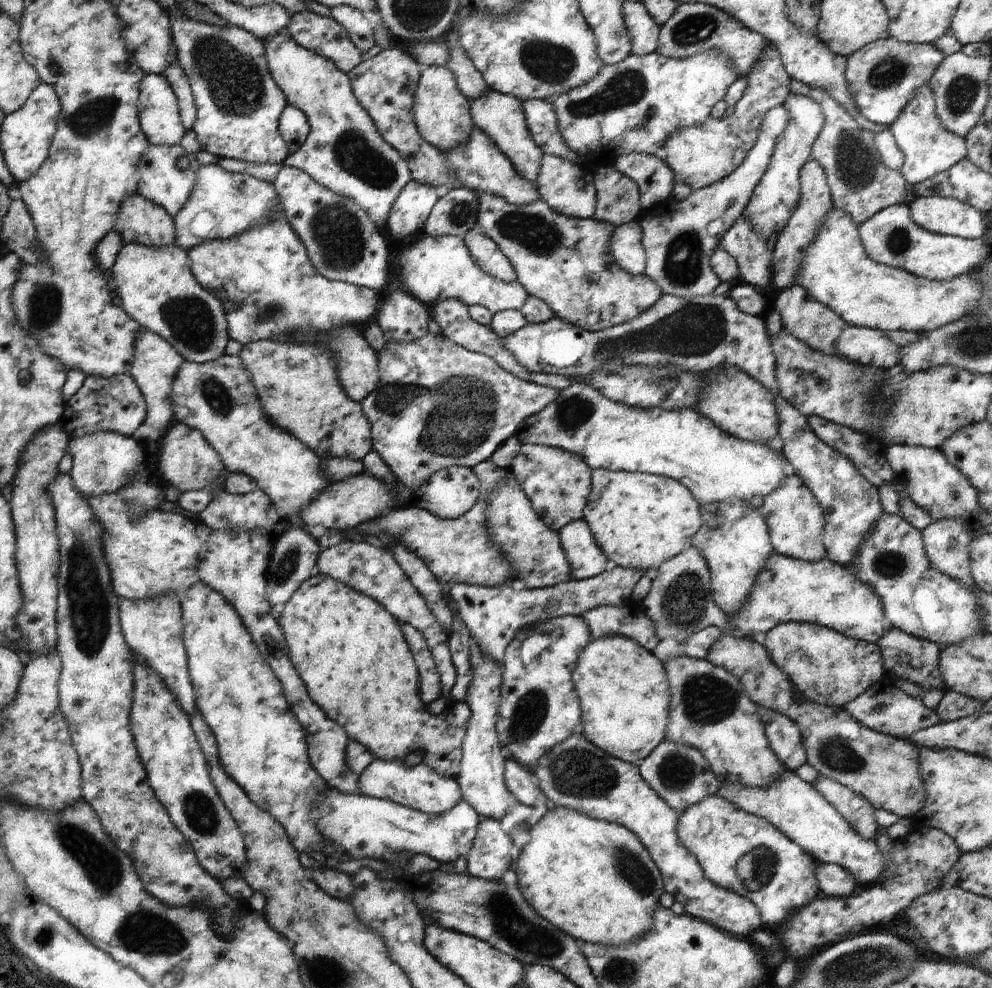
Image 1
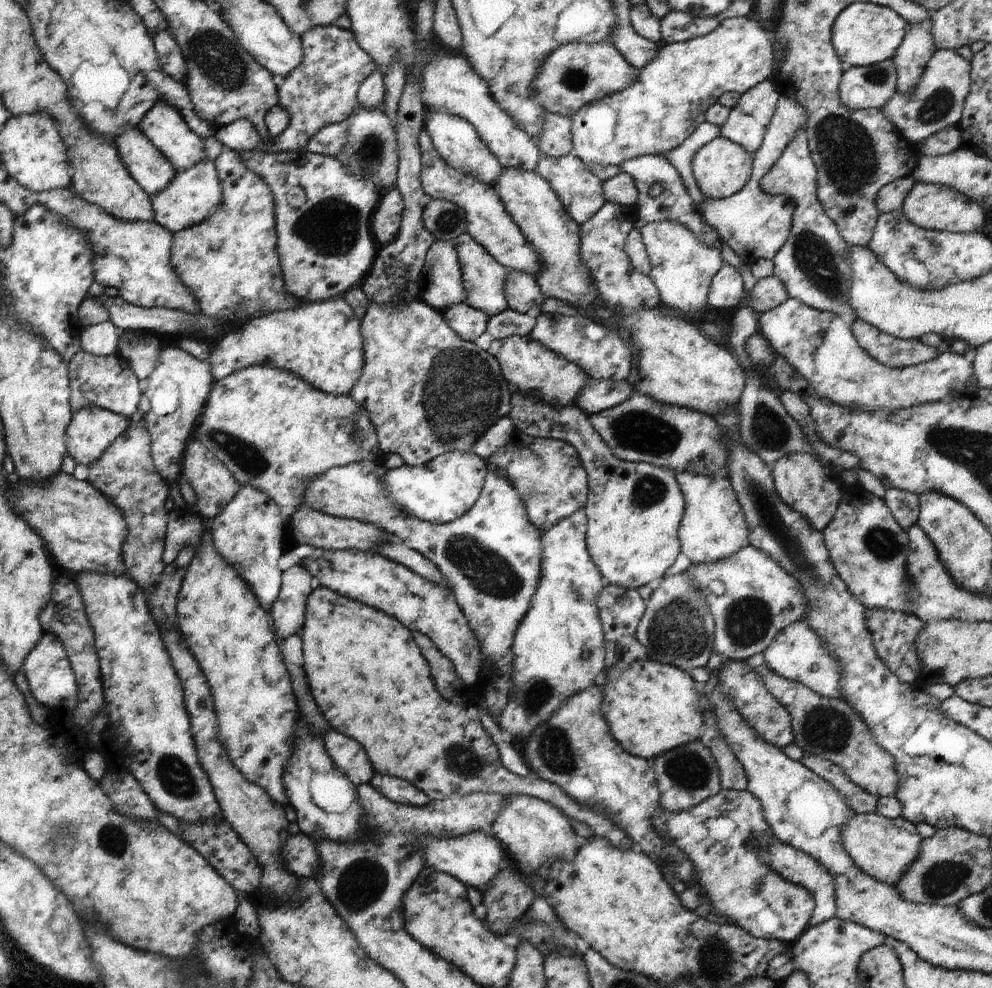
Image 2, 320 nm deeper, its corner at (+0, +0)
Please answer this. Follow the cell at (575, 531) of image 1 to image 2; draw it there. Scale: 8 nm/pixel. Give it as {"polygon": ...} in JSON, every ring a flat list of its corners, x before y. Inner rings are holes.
{"polygon":[[582,508,572,512,569,516,558,520,555,524,552,524,547,530,542,531,540,536,540,573,539,580,533,593,533,596,529,601,529,608,523,615,523,618,518,622,517,628,515,629,510,653,512,654,512,671,509,674,509,684,511,686,508,690,508,697,506,705,500,712,497,720,498,727,507,732,511,732,514,736,514,740,522,740,527,738,530,732,535,728,536,724,546,721,546,718,555,711,558,710,567,697,574,695,576,692,585,690,593,685,593,677,603,668,603,655,607,647,602,633,602,626,600,618,598,616,598,610,595,604,597,595,603,590,604,581,602,576,599,574,598,568,591,562,591,557,587,554,587,549,584,543,584,534,586,531,586,516,582,511]]}

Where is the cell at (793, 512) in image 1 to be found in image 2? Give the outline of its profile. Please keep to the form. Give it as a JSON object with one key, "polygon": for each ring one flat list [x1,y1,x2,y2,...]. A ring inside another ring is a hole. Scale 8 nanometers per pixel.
{"polygon":[[807,453,786,454,771,464,769,469,777,496,803,516,812,529,822,531,831,522,838,502,845,496,839,490,839,475]]}

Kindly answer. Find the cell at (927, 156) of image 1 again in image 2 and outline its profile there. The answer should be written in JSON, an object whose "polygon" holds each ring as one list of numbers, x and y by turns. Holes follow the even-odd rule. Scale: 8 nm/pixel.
{"polygon":[[930,19,922,23,907,24,894,55,890,58,896,70,896,90,906,95,917,82,934,47,931,38]]}

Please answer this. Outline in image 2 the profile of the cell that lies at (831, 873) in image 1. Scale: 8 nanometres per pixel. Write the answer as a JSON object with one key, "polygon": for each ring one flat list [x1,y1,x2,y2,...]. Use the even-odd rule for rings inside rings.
{"polygon":[[771,837,768,844,765,843,758,850,758,857,767,865,770,870,779,875,787,882,802,886,808,893,812,894,814,907,807,921,807,927,820,925,823,921,835,917,835,895,834,884,831,875,816,860,807,856,804,852,782,843,780,840]]}

